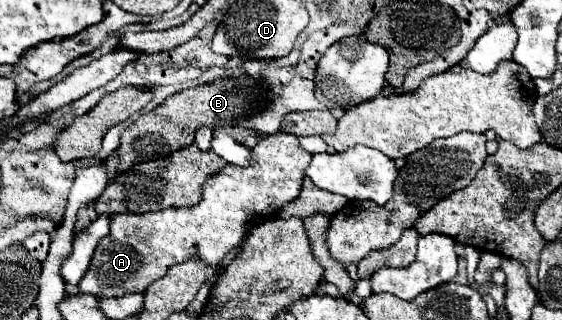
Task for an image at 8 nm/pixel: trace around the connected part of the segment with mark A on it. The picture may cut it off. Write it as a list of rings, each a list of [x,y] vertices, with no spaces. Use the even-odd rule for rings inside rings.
[[[274,133],[252,147],[252,165],[238,167],[228,163],[220,173],[214,173],[202,187],[200,203],[188,209],[168,207],[144,215],[112,215],[110,235],[98,243],[92,263],[78,283],[78,293],[98,299],[142,293],[152,281],[164,277],[172,265],[188,259],[200,259],[216,269],[226,253],[244,241],[246,227],[254,219],[278,215],[286,203],[300,195],[310,159],[312,155],[300,147],[298,137]]]

